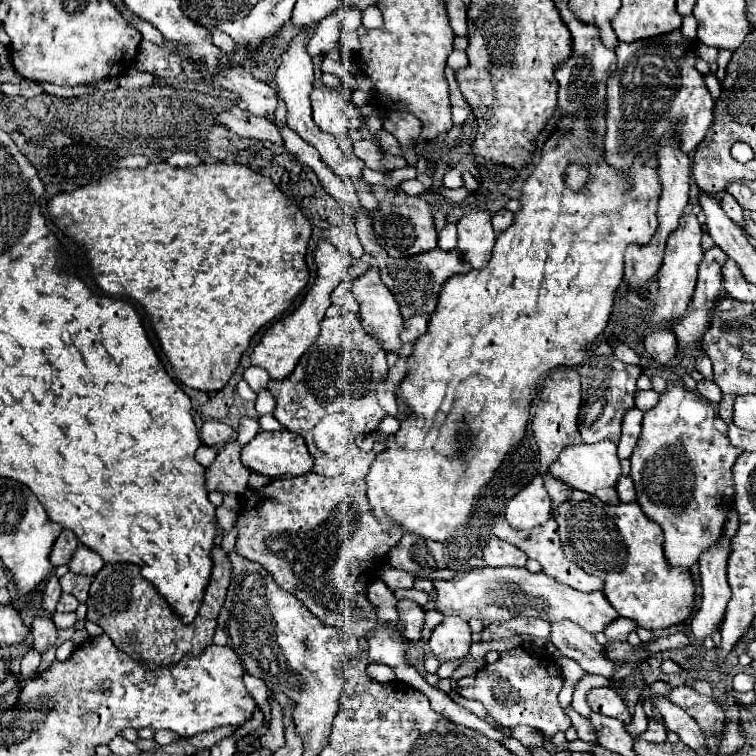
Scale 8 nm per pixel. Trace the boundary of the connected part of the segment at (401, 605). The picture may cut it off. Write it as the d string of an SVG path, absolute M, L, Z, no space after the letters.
M399 600L397 602L397 612L401 620L401 632L409 642L421 640L421 628L423 628L423 616L425 610L413 602L413 600Z

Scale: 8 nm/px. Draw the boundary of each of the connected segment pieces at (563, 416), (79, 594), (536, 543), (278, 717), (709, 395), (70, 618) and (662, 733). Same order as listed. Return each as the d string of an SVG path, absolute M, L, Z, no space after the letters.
M559 366L555 370L549 372L549 376L545 378L545 384L541 388L541 396L539 396L539 404L537 404L537 412L533 416L531 428L539 446L539 456L541 456L541 476L545 480L545 488L553 500L553 510L559 502L563 502L563 498L567 496L567 484L551 478L547 474L547 468L551 462L555 462L555 458L559 456L559 452L571 444L579 444L579 430L577 430L577 414L579 414L579 406L581 406L581 374L579 368L569 368L569 366Z
M67 572L65 576L59 578L59 582L61 582L63 592L73 594L79 602L85 602L87 600L87 592L89 592L89 586L91 586L91 578L89 576Z
M553 518L547 520L545 524L541 524L539 528L535 527L532 530L525 530L525 532L517 532L517 530L513 530L505 520L501 520L501 522L493 524L491 532L493 532L497 538L501 538L501 540L517 546L519 550L523 550L529 558L537 560L537 562L543 566L543 572L545 572L547 576L553 576L553 578L557 578L559 582L563 582L563 584L567 584L567 586L571 586L571 588L575 588L575 590L581 590L581 592L603 590L603 580L599 580L599 578L595 578L595 576L579 570L579 566L575 566L573 562L567 562L567 558L563 558L563 550L561 550L561 546L559 546L559 536L557 536L557 526L555 526L555 520L553 520Z
M269 696L269 704L271 704L271 726L267 730L265 736L261 736L261 744L275 752L285 744L285 736L283 736L283 708L281 704L275 700L275 696Z
M701 380L701 382L697 384L697 392L699 392L703 398L711 400L711 402L719 402L719 400L721 400L721 390L719 390L719 386L717 386L715 382Z
M57 612L57 614L53 616L53 622L57 624L57 628L63 628L63 630L65 630L65 628L71 628L71 626L77 622L77 616L75 616L73 612L63 612L63 614Z
M649 720L649 726L641 734L641 738L649 740L649 742L663 742L667 738L667 728L663 724L655 724L653 720Z

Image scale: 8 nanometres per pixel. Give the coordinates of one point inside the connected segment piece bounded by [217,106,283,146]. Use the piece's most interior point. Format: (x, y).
(241, 121)

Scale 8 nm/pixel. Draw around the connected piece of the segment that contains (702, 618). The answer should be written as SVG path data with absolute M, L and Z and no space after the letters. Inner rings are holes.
M723 538L705 550L699 558L701 572L701 606L693 614L691 632L697 642L703 642L707 636L719 630L719 624L725 616L725 606L731 598L731 590L727 584L727 554L731 552L731 544L723 546Z

